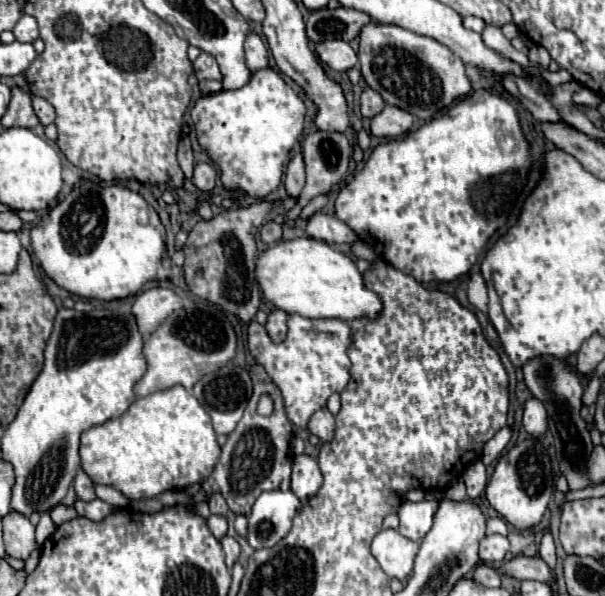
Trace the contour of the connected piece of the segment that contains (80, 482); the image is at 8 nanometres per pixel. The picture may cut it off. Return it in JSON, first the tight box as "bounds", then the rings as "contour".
{"bounds":[74,470,96,500],"contour":[[[80,470],[74,478],[74,490],[78,494],[78,498],[82,500],[94,500],[96,492],[94,492],[94,482],[88,478],[88,474],[84,470]]]}

